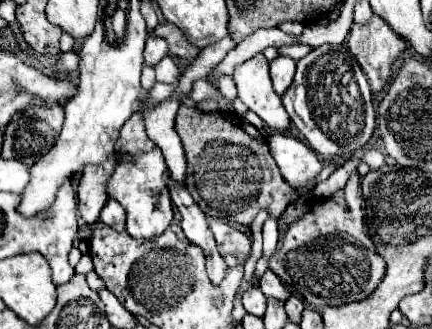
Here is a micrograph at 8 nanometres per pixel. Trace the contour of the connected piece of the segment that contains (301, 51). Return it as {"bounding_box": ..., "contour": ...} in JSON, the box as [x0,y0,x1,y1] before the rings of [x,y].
{"bounding_box":[278,44,312,60],"contour":[[[284,44],[284,46],[280,46],[278,48],[278,52],[280,54],[288,54],[288,56],[292,56],[294,60],[300,60],[300,58],[304,58],[308,52],[310,52],[312,48],[310,46],[306,46],[306,44]]]}

